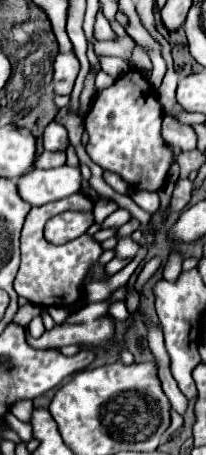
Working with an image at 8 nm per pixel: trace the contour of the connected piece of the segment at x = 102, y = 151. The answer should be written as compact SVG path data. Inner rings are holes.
M130 70L110 88L100 90L84 116L84 128L90 136L86 152L100 168L118 174L134 190L158 192L166 184L168 170L176 160L160 136L160 124L162 106L152 90L152 84L142 72Z

